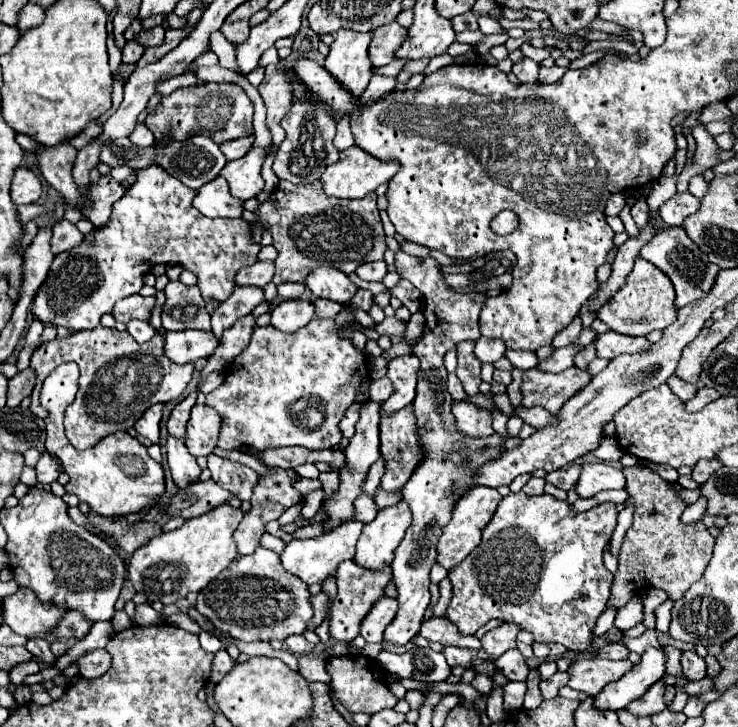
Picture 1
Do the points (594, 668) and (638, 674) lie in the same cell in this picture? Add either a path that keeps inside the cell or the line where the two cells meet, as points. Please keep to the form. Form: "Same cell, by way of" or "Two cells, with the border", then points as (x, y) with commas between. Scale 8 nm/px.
Two cells, with the border (595, 697), (604, 689), (604, 686), (619, 680), (624, 674), (627, 674), (633, 665)

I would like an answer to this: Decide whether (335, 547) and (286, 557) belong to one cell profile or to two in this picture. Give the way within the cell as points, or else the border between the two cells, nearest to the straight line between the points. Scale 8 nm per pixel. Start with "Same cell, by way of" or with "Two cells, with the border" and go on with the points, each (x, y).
Same cell, by way of (310, 549)

